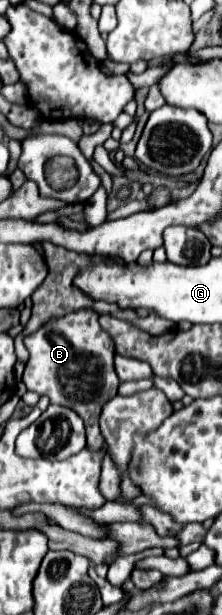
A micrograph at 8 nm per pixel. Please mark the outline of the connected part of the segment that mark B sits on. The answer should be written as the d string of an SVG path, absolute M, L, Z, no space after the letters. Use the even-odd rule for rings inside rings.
M79 310L59 320L49 320L37 332L25 336L25 346L31 354L23 374L27 390L49 396L53 404L71 406L79 412L87 428L87 446L99 448L103 442L99 414L103 404L117 394L121 382L113 368L115 344L111 336L99 328L99 314L95 310Z

